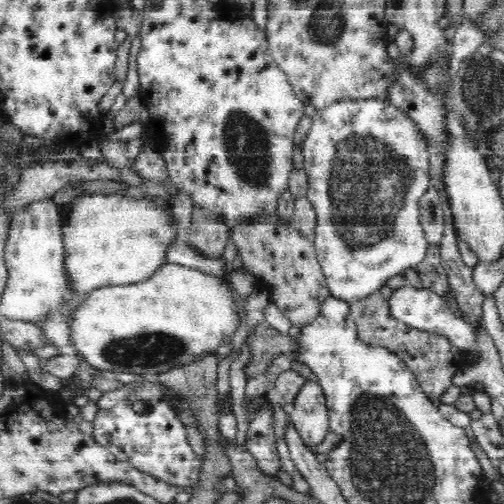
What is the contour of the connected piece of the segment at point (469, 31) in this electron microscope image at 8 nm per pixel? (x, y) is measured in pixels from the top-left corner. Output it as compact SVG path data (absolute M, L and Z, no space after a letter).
M470 18L464 19L464 22L455 29L451 40L451 67L455 70L460 69L485 41L484 31Z

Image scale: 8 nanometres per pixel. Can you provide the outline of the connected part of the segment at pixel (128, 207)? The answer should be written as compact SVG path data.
M63 186L52 197L50 204L55 205L61 219L61 242L65 276L69 288L75 290L75 303L79 304L90 291L100 287L118 287L136 284L152 276L164 262L167 246L176 238L176 227L172 223L170 205L166 208L146 197L134 198L121 194L85 194L78 192L76 186Z

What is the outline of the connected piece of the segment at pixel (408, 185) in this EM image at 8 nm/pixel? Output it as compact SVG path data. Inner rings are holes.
M384 99L370 100L342 100L330 104L330 106L317 109L312 117L312 124L309 132L300 144L304 154L304 172L308 177L308 189L306 198L312 205L316 213L315 236L313 243L316 245L316 256L321 264L324 276L327 280L327 287L333 298L340 299L341 302L352 304L370 298L377 290L380 290L386 281L400 272L404 272L411 266L422 262L425 259L429 242L425 237L421 221L419 218L419 204L427 188L432 184L430 171L430 151L428 151L428 141L422 135L422 131L408 114L393 106Z

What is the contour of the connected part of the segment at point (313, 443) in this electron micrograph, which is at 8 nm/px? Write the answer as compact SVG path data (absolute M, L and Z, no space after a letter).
M308 379L304 383L304 386L300 388L298 396L296 396L292 406L288 410L289 420L292 422L293 430L298 431L300 438L308 448L316 448L324 440L326 434L328 434L329 423L329 410L326 406L325 394L320 383L316 382L316 380Z

